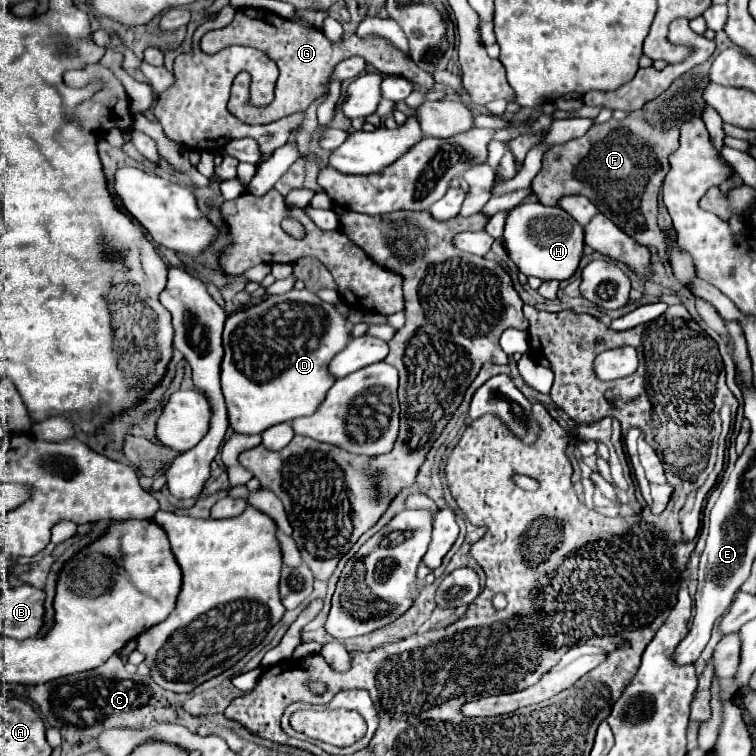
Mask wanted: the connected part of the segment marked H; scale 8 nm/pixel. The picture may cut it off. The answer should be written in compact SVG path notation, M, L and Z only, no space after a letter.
M541 203L517 205L509 211L503 245L511 259L517 263L519 271L525 275L535 275L539 279L569 279L583 257L583 227L561 207L547 207Z

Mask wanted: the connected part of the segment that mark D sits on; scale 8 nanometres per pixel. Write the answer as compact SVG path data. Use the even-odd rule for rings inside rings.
M293 289L285 295L269 295L261 303L229 315L223 331L225 357L221 363L221 389L229 411L229 425L235 433L255 435L277 423L313 415L329 387L337 381L329 375L329 359L341 353L349 341L351 329L347 327L347 317L307 289Z

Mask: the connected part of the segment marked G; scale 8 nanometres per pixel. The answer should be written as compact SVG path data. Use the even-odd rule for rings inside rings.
M253 7L239 9L239 13L235 15L235 19L229 27L205 33L199 41L201 51L207 54L215 54L232 45L255 47L255 49L263 51L267 57L271 57L279 67L279 81L275 87L275 99L267 107L249 105L251 77L247 72L241 72L234 79L227 109L231 115L235 115L239 121L243 121L247 125L271 123L271 121L287 117L295 111L305 111L313 101L317 101L319 97L325 97L329 93L329 79L331 79L333 67L339 61L353 57L353 55L365 57L367 63L373 65L381 73L407 77L413 83L421 85L423 89L431 89L435 85L435 81L429 73L421 71L405 53L397 51L391 43L385 43L383 39L359 39L357 35L347 35L347 37L343 37L341 43L333 45L321 31L309 31L303 25L291 23L276 14L263 9L253 9ZM249 23L253 23L253 25L249 25Z

